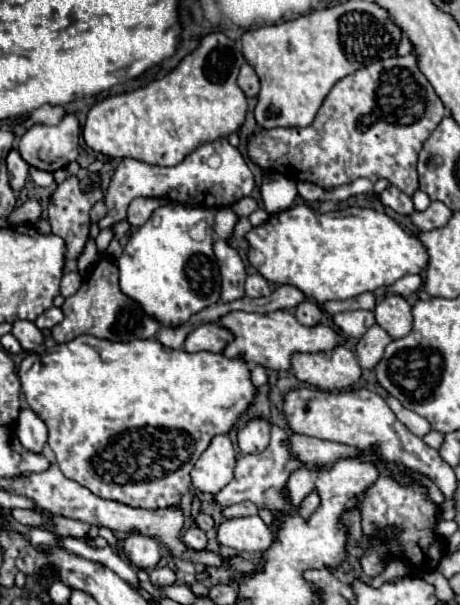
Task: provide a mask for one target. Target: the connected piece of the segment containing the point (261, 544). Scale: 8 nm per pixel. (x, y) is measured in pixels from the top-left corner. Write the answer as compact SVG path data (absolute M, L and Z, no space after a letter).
M259 516L229 518L217 526L217 540L239 552L257 554L269 548L273 532Z

